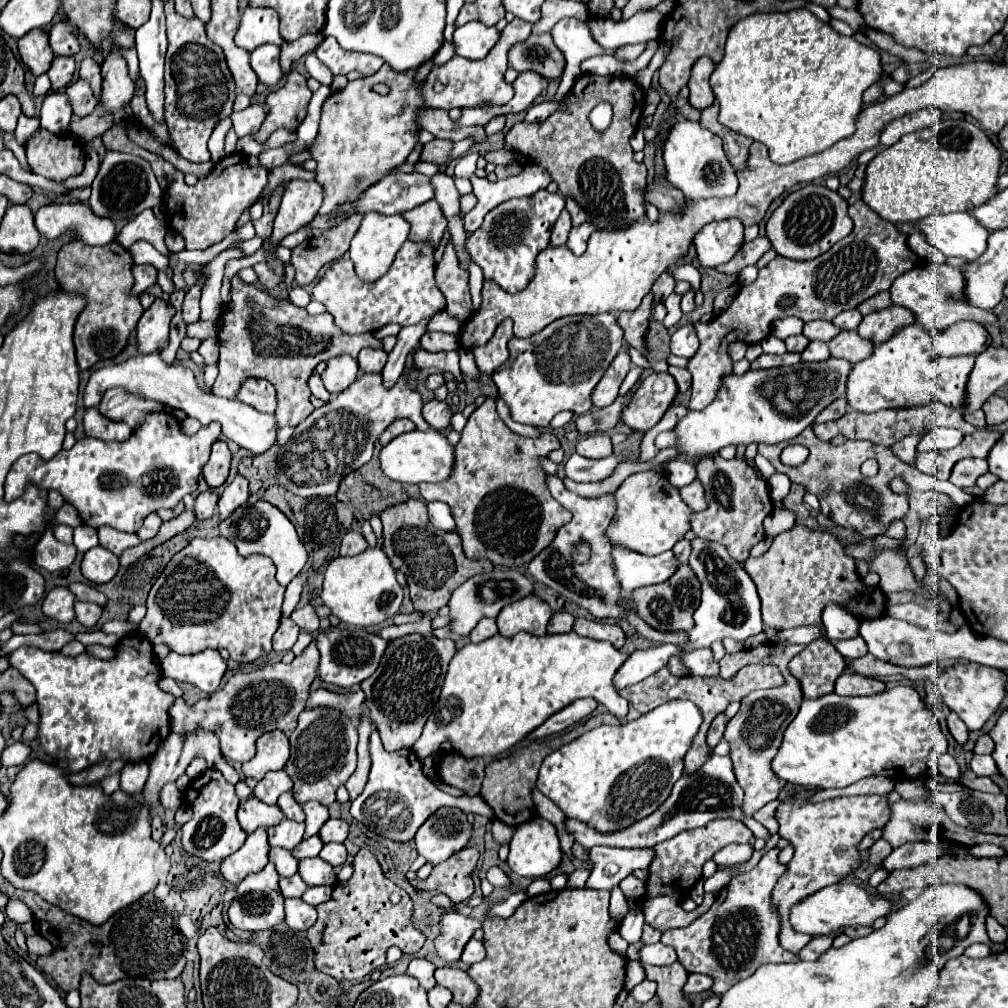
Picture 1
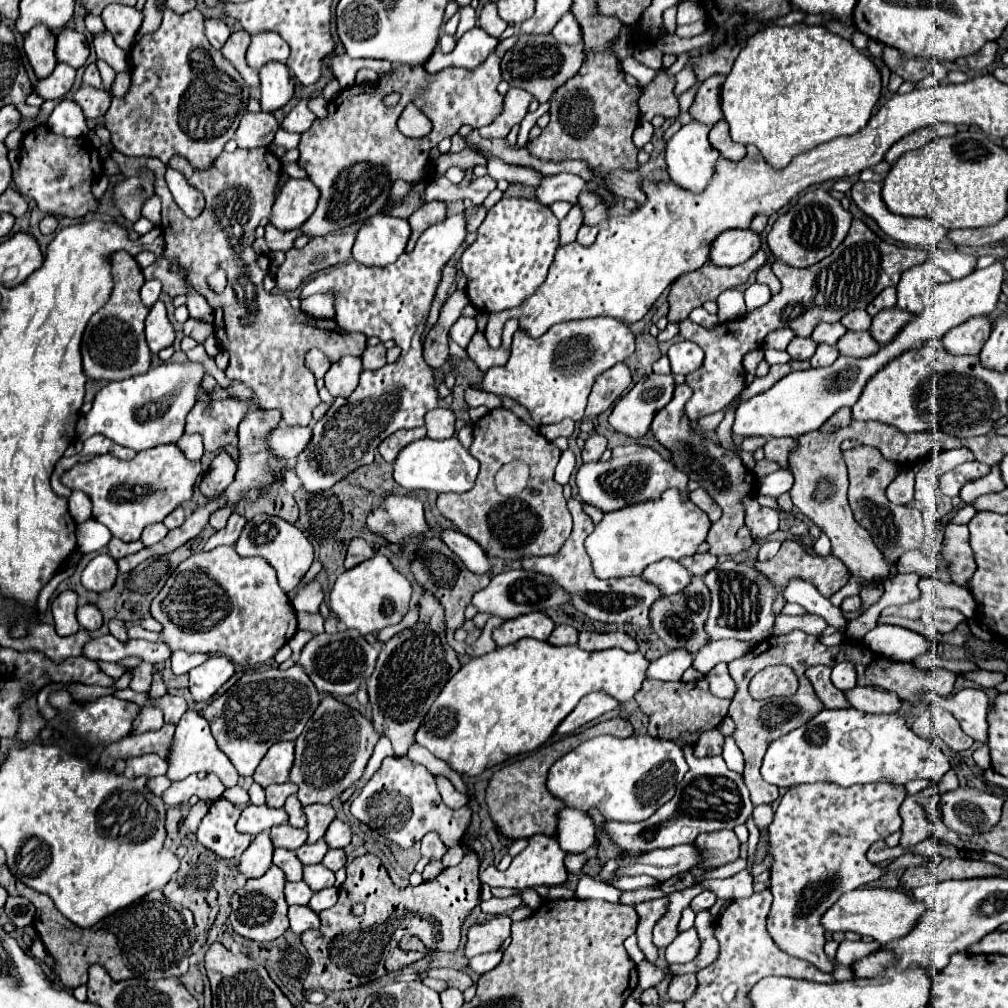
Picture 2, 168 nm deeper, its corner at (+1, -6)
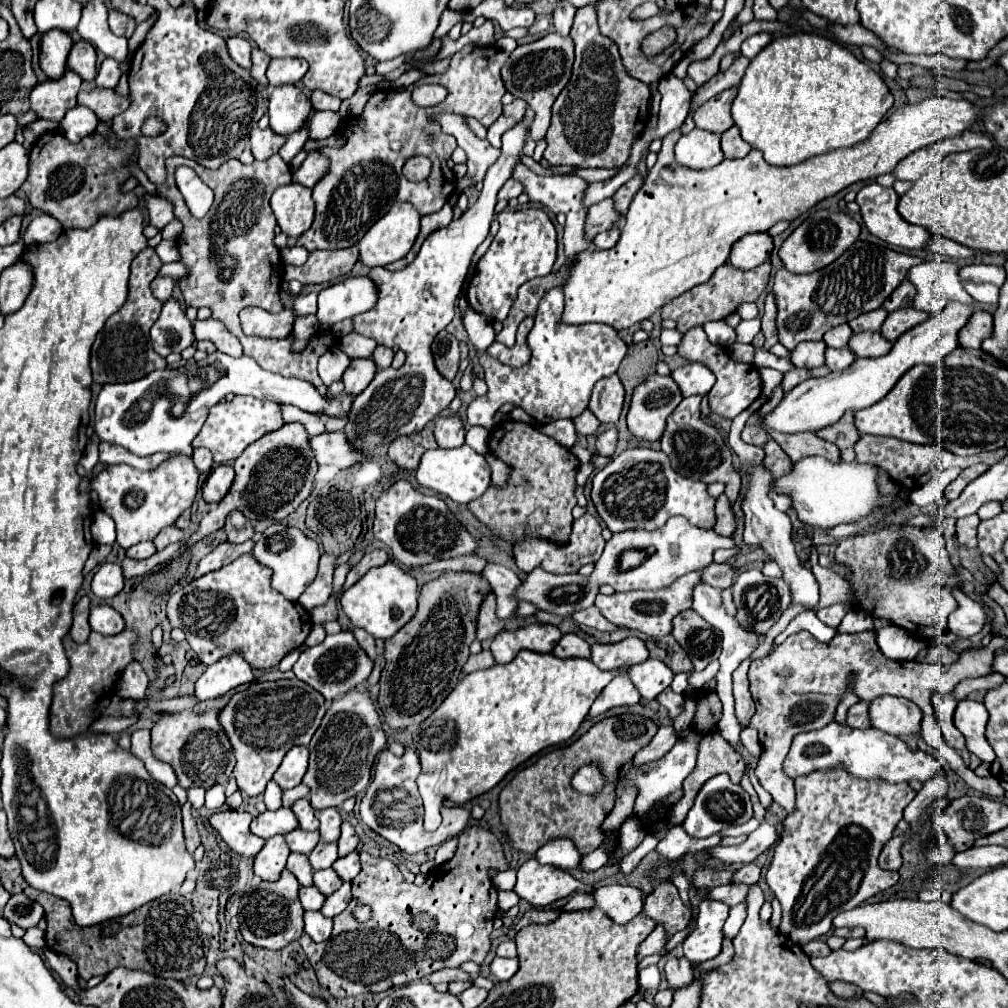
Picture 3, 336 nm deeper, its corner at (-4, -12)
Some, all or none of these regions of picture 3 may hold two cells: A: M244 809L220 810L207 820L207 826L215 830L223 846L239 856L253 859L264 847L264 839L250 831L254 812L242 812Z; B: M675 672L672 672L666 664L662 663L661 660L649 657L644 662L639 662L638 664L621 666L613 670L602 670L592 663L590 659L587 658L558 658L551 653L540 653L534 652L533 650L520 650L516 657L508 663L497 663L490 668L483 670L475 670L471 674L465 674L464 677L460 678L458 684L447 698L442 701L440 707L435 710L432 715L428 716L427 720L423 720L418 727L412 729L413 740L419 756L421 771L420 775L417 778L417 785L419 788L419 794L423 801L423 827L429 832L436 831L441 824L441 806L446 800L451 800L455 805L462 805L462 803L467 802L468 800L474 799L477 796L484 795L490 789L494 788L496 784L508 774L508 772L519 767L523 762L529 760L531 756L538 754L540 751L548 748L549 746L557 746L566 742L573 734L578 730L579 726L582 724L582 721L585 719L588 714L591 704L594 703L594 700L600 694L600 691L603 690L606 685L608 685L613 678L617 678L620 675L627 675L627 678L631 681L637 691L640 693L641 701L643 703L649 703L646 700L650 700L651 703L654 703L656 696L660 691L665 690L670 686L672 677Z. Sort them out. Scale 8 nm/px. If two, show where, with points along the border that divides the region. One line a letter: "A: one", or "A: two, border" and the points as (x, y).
A: one
B: one

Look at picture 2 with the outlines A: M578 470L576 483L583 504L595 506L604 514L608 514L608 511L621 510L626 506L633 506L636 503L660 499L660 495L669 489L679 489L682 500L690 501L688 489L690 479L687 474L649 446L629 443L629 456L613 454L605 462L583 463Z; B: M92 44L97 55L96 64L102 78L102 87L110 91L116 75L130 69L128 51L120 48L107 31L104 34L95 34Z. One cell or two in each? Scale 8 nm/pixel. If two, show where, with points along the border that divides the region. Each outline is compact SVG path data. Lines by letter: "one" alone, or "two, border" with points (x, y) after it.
A: one
B: two, border (97, 59), (103, 59), (118, 72)

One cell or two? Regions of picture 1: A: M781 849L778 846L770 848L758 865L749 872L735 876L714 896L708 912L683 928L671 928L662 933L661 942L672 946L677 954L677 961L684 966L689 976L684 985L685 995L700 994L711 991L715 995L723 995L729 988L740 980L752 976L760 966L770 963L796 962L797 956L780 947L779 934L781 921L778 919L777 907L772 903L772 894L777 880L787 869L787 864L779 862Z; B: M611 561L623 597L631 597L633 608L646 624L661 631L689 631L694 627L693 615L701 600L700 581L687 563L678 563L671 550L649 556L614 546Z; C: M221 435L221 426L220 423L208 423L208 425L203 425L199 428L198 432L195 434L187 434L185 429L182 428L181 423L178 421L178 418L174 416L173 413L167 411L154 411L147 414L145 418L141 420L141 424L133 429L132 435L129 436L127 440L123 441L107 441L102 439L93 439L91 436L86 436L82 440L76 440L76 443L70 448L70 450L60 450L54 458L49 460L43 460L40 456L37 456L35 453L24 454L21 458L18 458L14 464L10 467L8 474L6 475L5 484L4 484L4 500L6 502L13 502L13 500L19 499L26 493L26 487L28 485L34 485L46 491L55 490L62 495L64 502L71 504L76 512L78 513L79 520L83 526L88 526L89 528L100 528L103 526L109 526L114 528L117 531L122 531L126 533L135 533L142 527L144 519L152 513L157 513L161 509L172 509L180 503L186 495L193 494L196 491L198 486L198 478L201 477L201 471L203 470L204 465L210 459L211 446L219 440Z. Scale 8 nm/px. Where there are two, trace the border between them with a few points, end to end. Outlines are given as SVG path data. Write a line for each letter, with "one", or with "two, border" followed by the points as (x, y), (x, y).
A: two, border (689, 973), (706, 973), (712, 980), (711, 990)
B: two, border (679, 563), (668, 579), (663, 582), (637, 587), (630, 595)
C: one

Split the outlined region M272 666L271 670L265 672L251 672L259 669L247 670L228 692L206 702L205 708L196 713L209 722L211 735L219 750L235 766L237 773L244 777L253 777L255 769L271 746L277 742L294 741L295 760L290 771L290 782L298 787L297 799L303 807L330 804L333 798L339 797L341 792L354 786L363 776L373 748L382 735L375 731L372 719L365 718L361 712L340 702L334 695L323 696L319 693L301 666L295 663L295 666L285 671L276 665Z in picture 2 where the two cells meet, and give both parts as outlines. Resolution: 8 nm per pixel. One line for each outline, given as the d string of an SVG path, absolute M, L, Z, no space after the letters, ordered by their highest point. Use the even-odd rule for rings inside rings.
M295 663L295 666L285 671L276 665L272 666L271 670L265 672L251 672L259 669L247 670L228 692L206 702L205 708L196 712L209 722L211 735L215 738L219 750L223 751L225 757L235 766L237 773L244 777L253 777L255 769L271 746L277 742L295 741L303 733L307 721L311 719L323 699L323 694L312 685L301 666Z
M325 695L305 729L294 741L295 760L290 782L298 787L297 799L303 807L311 804L330 804L341 792L354 786L363 776L382 735L375 731L372 719L340 702L334 695Z

